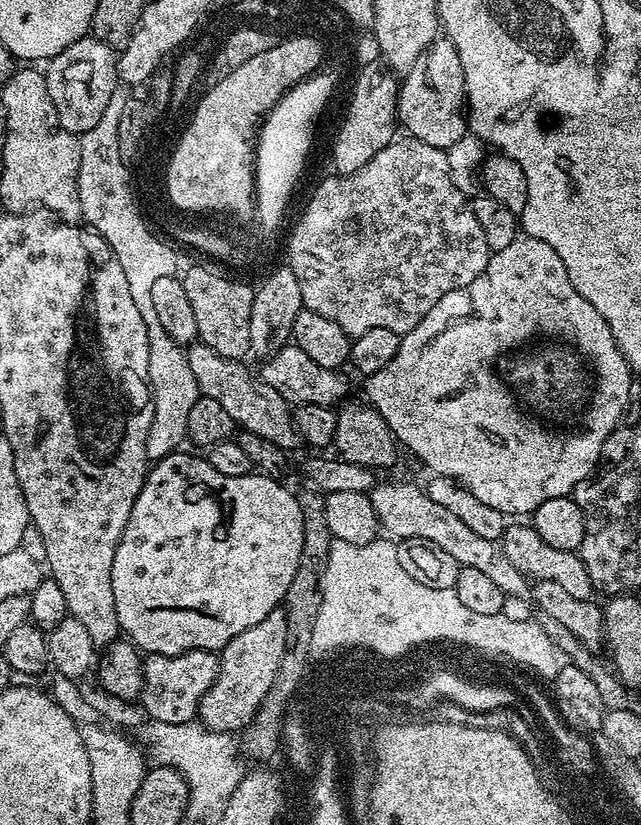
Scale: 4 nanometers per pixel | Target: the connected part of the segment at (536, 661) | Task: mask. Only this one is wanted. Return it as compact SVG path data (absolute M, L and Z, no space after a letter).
M388 538L371 540L366 546L333 540L324 571L322 610L318 610L316 629L322 634L328 632L327 639L337 644L368 644L380 649L380 652L389 653L400 652L413 641L427 640L428 637L456 636L456 639L472 641L472 644L479 644L483 648L495 648L496 651L517 655L519 661L524 663L524 668L531 670L537 677L555 678L562 663L562 657L556 651L554 642L550 642L543 623L535 619L514 622L514 618L506 618L502 614L474 614L474 610L462 606L453 589L434 590L430 586L422 586L422 582L414 582L414 578L402 570L396 544Z

